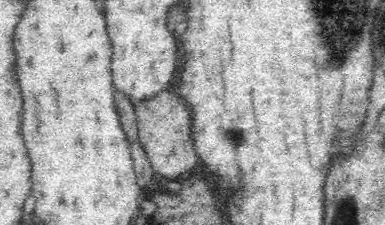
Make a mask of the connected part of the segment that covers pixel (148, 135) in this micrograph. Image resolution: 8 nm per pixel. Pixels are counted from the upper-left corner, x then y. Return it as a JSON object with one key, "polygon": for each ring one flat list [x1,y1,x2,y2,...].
{"polygon":[[170,91,160,92,153,99,135,106,138,142,151,168,161,176,163,182,183,181,189,178,197,166,197,155,191,144,188,130,187,107,179,102,179,96]]}

